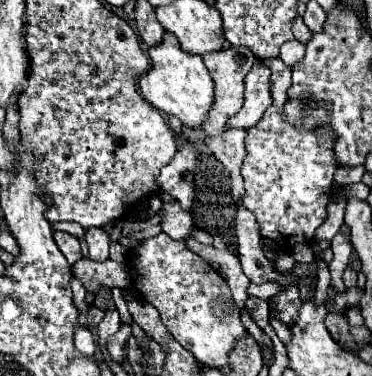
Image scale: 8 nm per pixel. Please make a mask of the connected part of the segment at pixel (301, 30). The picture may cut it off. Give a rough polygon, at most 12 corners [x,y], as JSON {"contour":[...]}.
{"contour":[[300,16],[294,18],[292,32],[300,42],[310,36],[308,26]]}

